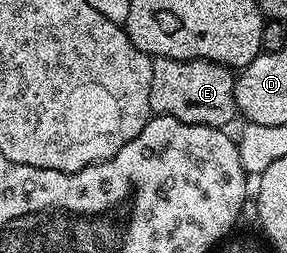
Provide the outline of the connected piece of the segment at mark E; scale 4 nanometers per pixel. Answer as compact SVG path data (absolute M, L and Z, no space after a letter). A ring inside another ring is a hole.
M154 57L151 67L149 108L162 117L174 117L183 123L207 127L229 127L238 116L235 103L235 73L227 65L214 61L184 61Z

